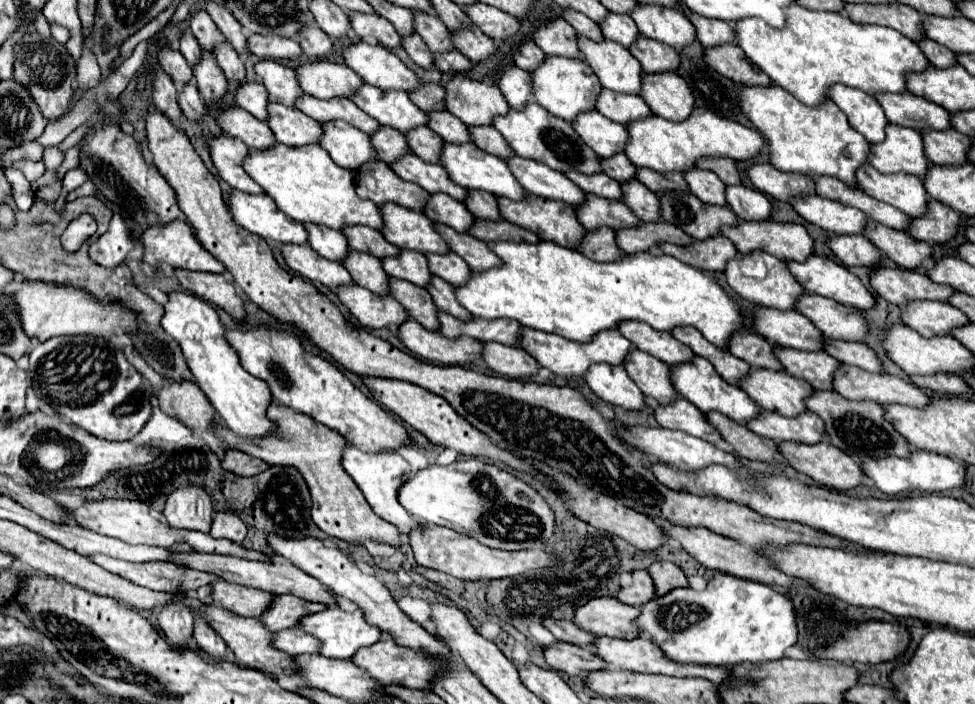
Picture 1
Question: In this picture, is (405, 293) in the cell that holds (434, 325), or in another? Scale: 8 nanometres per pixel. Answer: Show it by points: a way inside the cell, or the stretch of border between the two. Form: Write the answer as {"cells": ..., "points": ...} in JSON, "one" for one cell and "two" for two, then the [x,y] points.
{"cells":"one","points":[[426,312]]}

